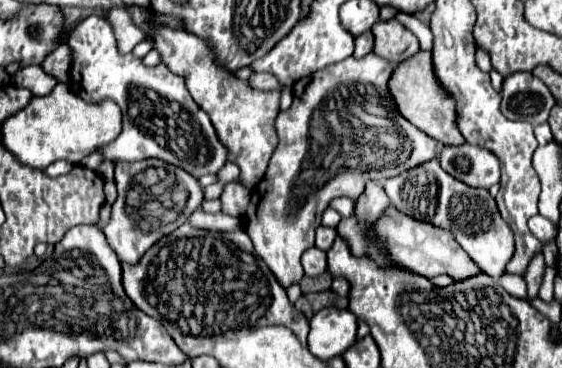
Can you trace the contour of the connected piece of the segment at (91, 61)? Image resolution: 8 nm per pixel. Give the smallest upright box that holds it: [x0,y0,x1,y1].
[68,16,226,178]

